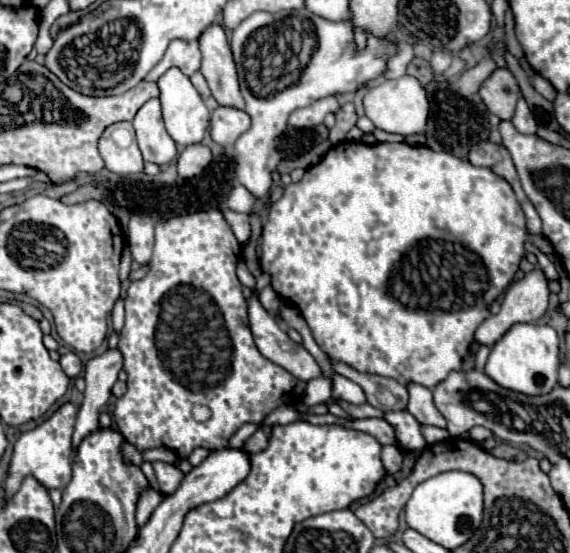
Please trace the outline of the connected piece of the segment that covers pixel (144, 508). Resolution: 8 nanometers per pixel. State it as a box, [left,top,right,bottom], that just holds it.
[136,485,162,526]

